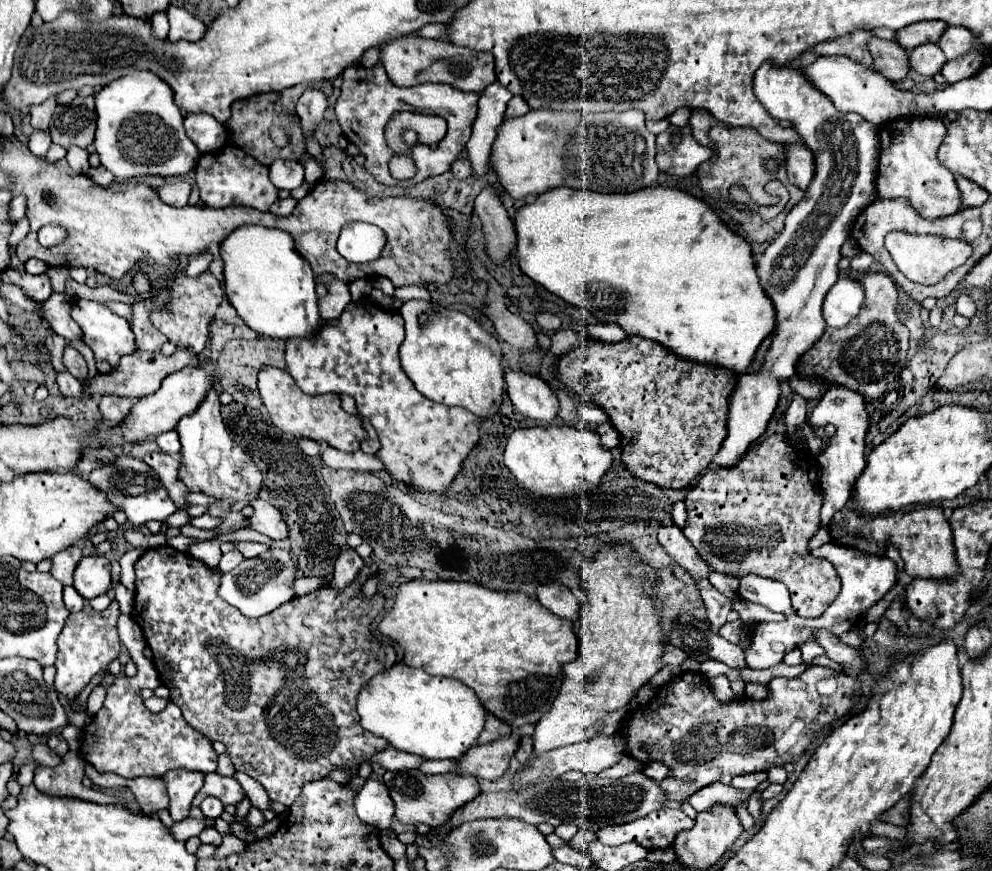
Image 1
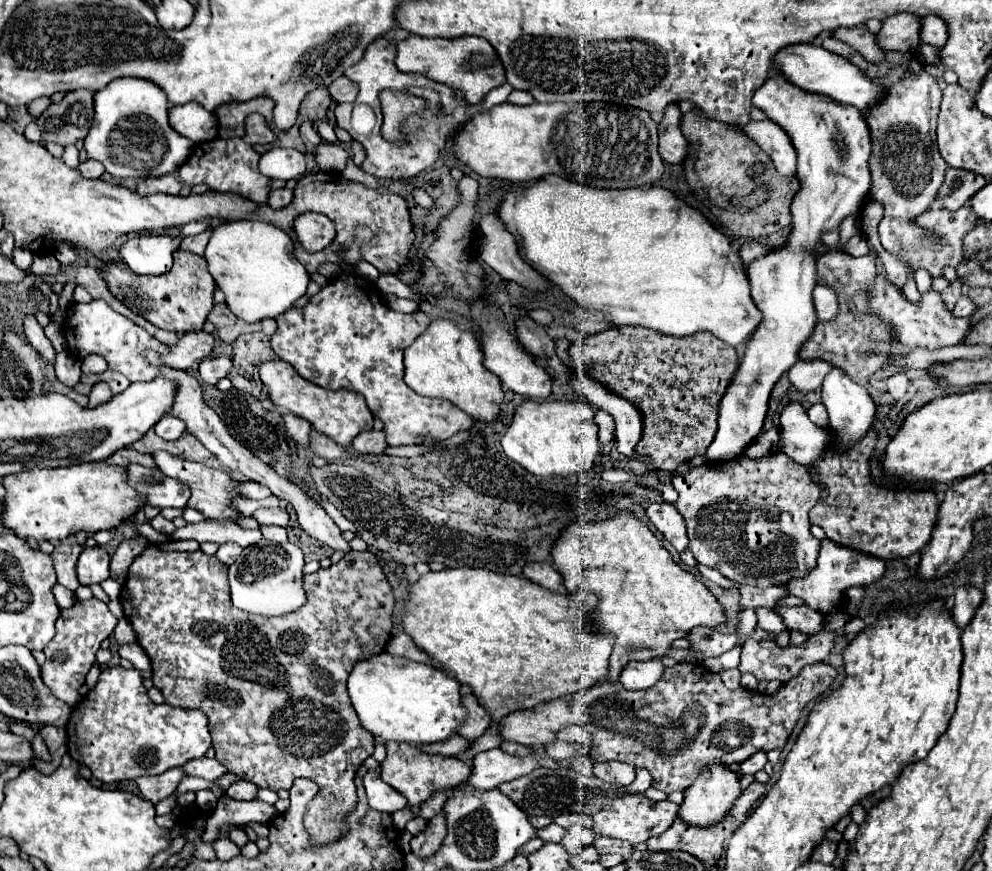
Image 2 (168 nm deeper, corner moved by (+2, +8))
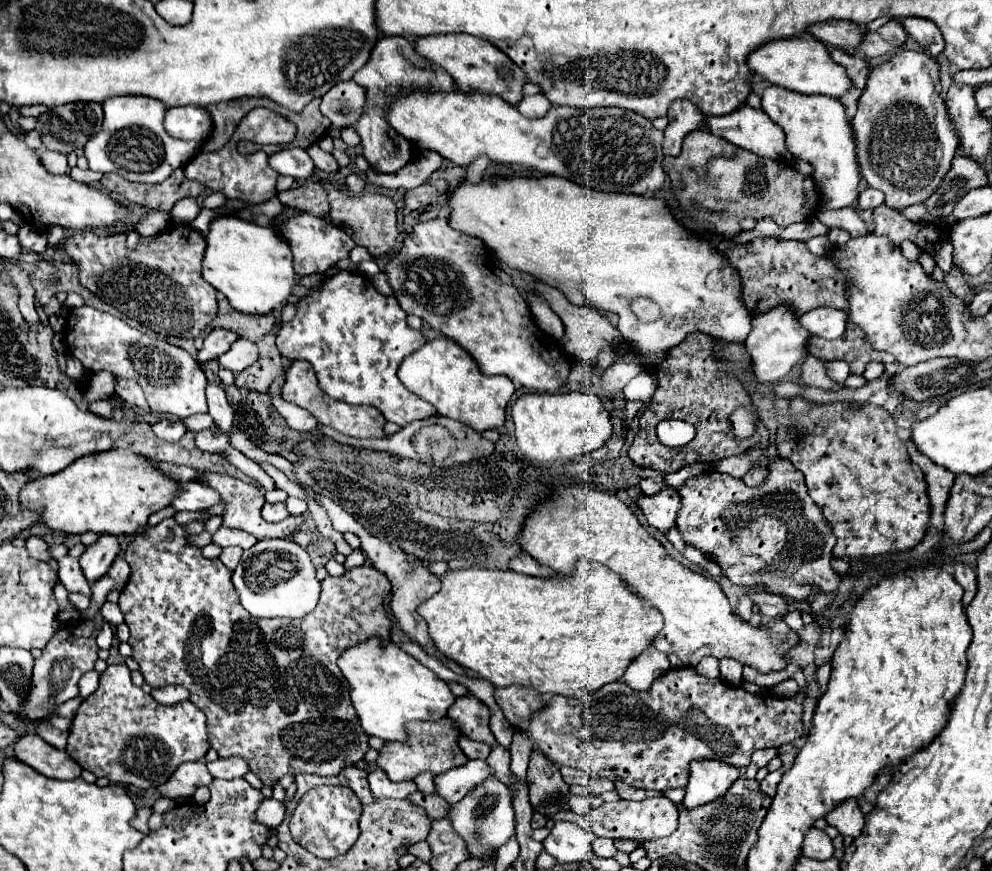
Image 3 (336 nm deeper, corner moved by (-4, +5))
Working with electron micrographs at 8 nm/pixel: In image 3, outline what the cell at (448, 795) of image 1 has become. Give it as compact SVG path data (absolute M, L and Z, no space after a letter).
M440 719L440 721L412 721L406 725L408 739L404 743L400 741L386 741L384 749L380 751L376 763L380 769L386 771L386 775L392 781L408 781L414 779L422 771L430 771L432 775L440 775L444 771L450 771L454 767L464 765L468 759L458 747L458 739L462 733L456 729L456 721L452 719Z

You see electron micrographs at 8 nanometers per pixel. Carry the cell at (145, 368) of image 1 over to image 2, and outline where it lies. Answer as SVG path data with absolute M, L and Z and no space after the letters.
M186 332L168 354L158 354L154 350L146 352L152 366L168 366L174 370L188 370L192 364L202 362L214 348L214 338L208 332Z

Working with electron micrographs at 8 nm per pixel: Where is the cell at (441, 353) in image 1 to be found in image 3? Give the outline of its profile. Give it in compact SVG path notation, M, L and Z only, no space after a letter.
M444 337L428 341L424 347L408 355L398 367L398 379L408 391L432 403L438 415L456 419L476 431L502 427L506 405L516 391L508 377L482 375L474 359L462 347L456 347L456 343L450 343L450 339Z

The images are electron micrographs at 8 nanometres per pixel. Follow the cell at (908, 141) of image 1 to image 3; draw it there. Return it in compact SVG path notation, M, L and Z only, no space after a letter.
M918 51L896 53L890 61L876 65L868 75L866 89L858 99L858 111L850 123L856 141L860 175L870 187L884 191L888 207L908 207L914 203L924 203L936 191L942 177L950 169L950 161L958 149L960 139L952 127L940 91L942 85L938 77L938 63L926 53Z

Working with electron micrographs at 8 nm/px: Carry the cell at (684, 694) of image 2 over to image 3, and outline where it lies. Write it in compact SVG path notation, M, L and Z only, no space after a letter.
M682 667L682 669L670 669L666 671L664 675L656 677L654 683L650 685L650 689L646 691L634 691L630 689L624 681L616 681L616 683L608 683L604 685L600 691L594 691L592 695L586 695L582 699L568 699L568 697L552 697L548 701L548 705L538 711L534 717L532 717L532 723L530 723L530 729L526 731L532 739L534 739L534 745L550 759L554 761L556 765L568 765L568 767L582 767L586 771L590 771L590 775L596 775L596 777L602 777L602 779L610 779L610 781L624 781L632 787L640 787L640 789L654 789L654 791L664 791L664 789L672 789L672 787L686 787L688 783L688 763L692 759L720 759L728 765L734 765L734 767L748 767L750 765L750 757L754 751L758 749L764 749L764 747L780 747L784 743L790 743L798 737L804 735L804 725L802 725L802 701L804 701L804 693L798 693L790 699L778 699L774 695L752 695L748 691L744 691L742 687L734 687L734 685L728 685L726 681L722 679L708 679L708 677L702 677L698 675L694 669L688 669L688 667Z

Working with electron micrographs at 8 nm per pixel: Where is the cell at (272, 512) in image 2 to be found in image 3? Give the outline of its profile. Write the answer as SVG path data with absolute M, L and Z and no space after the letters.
M264 503L262 507L262 517L264 521L270 521L270 523L276 523L280 519L286 519L288 517L288 511L286 511L286 503Z

